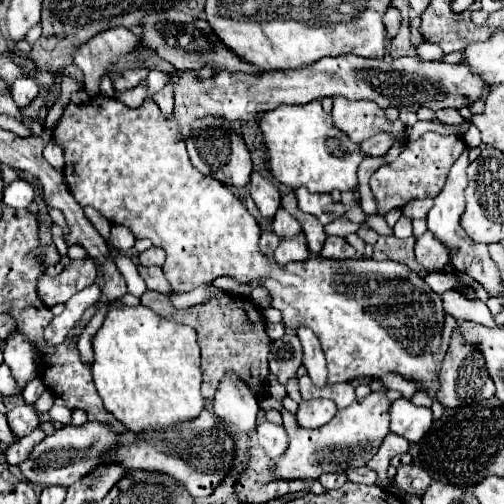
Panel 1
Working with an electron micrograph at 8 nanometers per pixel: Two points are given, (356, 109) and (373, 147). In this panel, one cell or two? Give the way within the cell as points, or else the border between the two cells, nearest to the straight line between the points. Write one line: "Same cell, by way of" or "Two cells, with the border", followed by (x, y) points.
Two cells, with the border (360, 143), (364, 142), (367, 138), (373, 136), (373, 134), (378, 134), (382, 131), (392, 132), (393, 134), (396, 134), (397, 141)

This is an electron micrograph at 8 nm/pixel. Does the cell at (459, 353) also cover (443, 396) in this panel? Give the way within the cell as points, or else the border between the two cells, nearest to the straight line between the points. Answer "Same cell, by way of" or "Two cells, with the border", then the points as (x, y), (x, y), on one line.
Same cell, by way of (451, 375)

